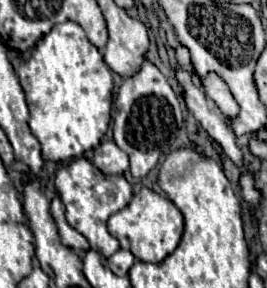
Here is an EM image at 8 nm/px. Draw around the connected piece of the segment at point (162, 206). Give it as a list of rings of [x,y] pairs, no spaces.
[[[142,188],[140,198],[136,194],[124,210],[116,212],[108,220],[108,232],[116,236],[120,242],[122,242],[122,236],[128,236],[128,248],[138,260],[160,264],[166,256],[170,256],[178,248],[184,232],[184,216],[172,204],[172,200],[168,200],[162,194],[156,194],[154,190]]]

